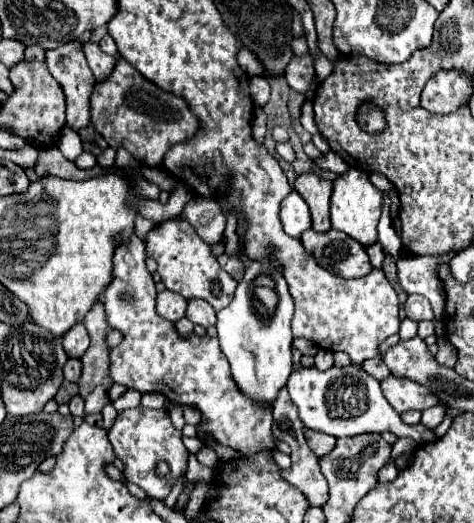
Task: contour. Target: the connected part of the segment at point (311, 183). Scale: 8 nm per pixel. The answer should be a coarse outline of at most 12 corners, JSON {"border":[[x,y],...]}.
{"border":[[301,175],[295,191],[311,209],[311,229],[325,233],[333,183]]}

